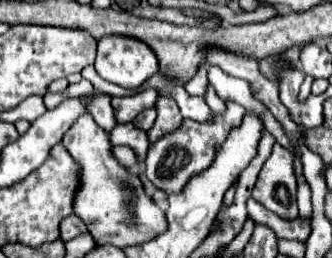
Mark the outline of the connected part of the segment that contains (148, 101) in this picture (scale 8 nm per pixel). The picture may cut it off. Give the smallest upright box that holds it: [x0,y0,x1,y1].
[112,89,158,123]

